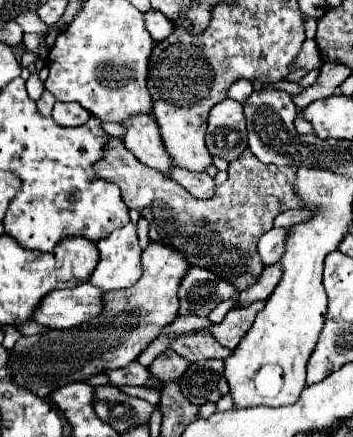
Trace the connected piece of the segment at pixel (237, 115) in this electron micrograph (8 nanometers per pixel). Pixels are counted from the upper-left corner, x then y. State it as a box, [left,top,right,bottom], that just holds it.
[206,99,248,163]

